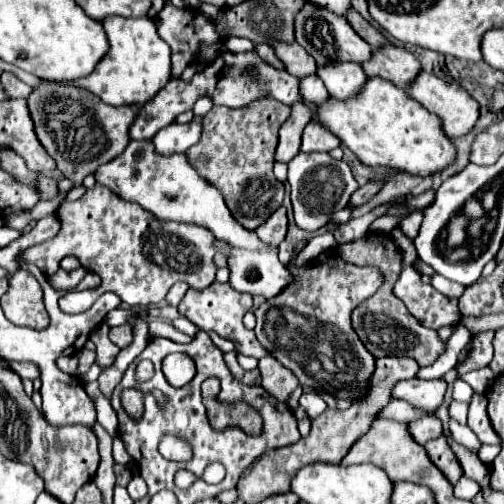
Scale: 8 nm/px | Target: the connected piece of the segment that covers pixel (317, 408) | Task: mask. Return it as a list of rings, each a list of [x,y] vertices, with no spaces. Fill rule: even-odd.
[[[315,391],[303,393],[299,399],[299,404],[306,410],[311,419],[321,415],[327,408],[327,404],[322,396]]]

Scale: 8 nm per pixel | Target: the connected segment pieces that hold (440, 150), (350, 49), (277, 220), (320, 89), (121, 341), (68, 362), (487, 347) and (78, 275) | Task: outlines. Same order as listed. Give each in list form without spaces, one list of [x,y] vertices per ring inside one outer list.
[[[369,77],[365,85],[357,91],[357,95],[339,101],[329,97],[325,103],[321,103],[315,111],[317,123],[325,127],[329,133],[337,135],[341,143],[345,143],[361,163],[371,165],[371,167],[387,167],[393,171],[407,171],[411,175],[433,175],[435,171],[441,171],[455,159],[455,147],[449,141],[449,137],[443,135],[441,131],[441,121],[425,111],[417,101],[409,99],[407,91],[381,79],[381,77]]]
[[[305,3],[301,11],[295,15],[295,41],[305,47],[305,51],[317,61],[317,65],[329,65],[329,63],[343,63],[343,61],[353,61],[353,63],[365,63],[371,55],[371,47],[367,41],[363,41],[353,27],[347,23],[345,17],[339,17],[337,13],[317,7],[313,3]]]
[[[279,207],[263,225],[255,229],[257,237],[267,245],[279,245],[287,233],[287,215],[285,207]]]
[[[317,75],[303,77],[303,79],[299,79],[299,83],[301,83],[299,93],[301,93],[301,97],[305,97],[307,101],[321,103],[325,97],[329,97],[329,93],[325,91],[325,85],[321,83],[321,79],[317,79]]]
[[[121,325],[121,327],[113,327],[109,331],[109,339],[113,339],[113,343],[117,347],[127,347],[133,341],[133,331],[129,325]]]
[[[71,355],[71,357],[59,357],[57,359],[57,367],[67,373],[67,375],[75,375],[77,371],[77,355]]]
[[[483,331],[471,337],[471,349],[467,357],[457,365],[457,373],[465,375],[467,371],[487,367],[493,359],[493,337],[495,331]]]
[[[83,267],[75,269],[75,271],[59,269],[55,275],[49,277],[49,283],[51,283],[55,289],[65,289],[65,291],[69,291],[69,289],[73,289],[73,287],[83,279],[85,273],[87,273],[87,271],[85,271]]]

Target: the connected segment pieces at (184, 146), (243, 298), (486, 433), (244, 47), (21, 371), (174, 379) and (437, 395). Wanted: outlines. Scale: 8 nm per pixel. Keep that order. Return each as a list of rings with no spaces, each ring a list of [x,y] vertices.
[[[193,117],[185,125],[173,123],[171,127],[161,129],[153,137],[153,143],[157,147],[157,153],[161,155],[185,153],[191,145],[195,145],[201,139],[201,131],[203,131],[203,117]]]
[[[211,283],[209,287],[205,289],[189,289],[183,297],[183,301],[179,303],[179,313],[183,317],[187,317],[189,321],[193,321],[201,331],[215,331],[219,333],[223,339],[229,339],[235,343],[235,349],[241,353],[241,355],[247,355],[247,357],[255,357],[255,359],[261,359],[261,357],[267,357],[269,351],[265,351],[265,347],[257,341],[255,333],[245,329],[243,325],[243,315],[253,307],[253,299],[251,295],[245,295],[245,293],[239,293],[239,291],[233,291],[233,287],[229,287],[227,283]]]
[[[475,393],[469,407],[469,429],[481,439],[481,443],[499,443],[497,433],[493,427],[489,427],[489,417],[487,417],[487,398],[485,394]]]
[[[231,37],[225,40],[224,46],[226,50],[239,53],[250,51],[254,48],[254,44],[250,40],[242,40],[239,37]]]
[[[7,361],[7,365],[21,377],[21,379],[37,379],[39,377],[39,367],[33,363],[17,363],[17,361]]]
[[[182,353],[182,355],[167,355],[162,361],[162,371],[165,379],[169,381],[169,385],[173,385],[173,387],[187,385],[197,373],[195,361],[185,353]]]
[[[409,379],[409,381],[397,381],[391,391],[391,397],[403,399],[413,407],[433,413],[441,405],[445,389],[447,389],[447,383],[443,379],[433,379],[433,381]]]

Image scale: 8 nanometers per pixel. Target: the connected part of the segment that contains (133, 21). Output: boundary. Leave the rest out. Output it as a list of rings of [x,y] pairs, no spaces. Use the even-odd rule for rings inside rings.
[[[105,17],[103,29],[109,39],[109,51],[97,63],[93,73],[87,77],[65,81],[65,85],[75,85],[89,89],[99,95],[107,105],[143,105],[147,103],[159,89],[163,89],[171,75],[171,49],[157,35],[157,27],[149,17]]]

